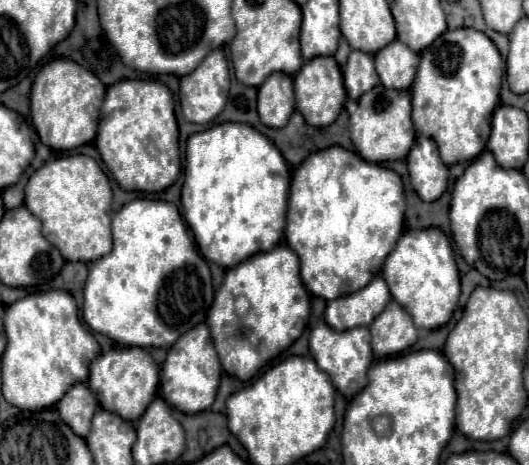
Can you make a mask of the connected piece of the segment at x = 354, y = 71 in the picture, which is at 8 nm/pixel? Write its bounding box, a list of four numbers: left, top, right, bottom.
[343,50,379,100]

